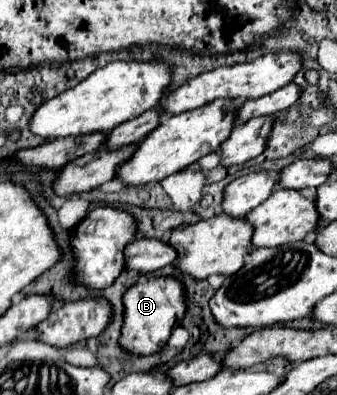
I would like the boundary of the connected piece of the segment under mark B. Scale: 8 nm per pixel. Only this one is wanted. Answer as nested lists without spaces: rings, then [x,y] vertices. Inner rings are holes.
[[[149,278],[131,286],[123,296],[123,328],[119,344],[127,348],[127,352],[135,352],[137,356],[151,356],[161,352],[167,344],[173,326],[177,324],[177,312],[181,310],[181,318],[185,314],[185,294],[183,286],[175,278]]]

